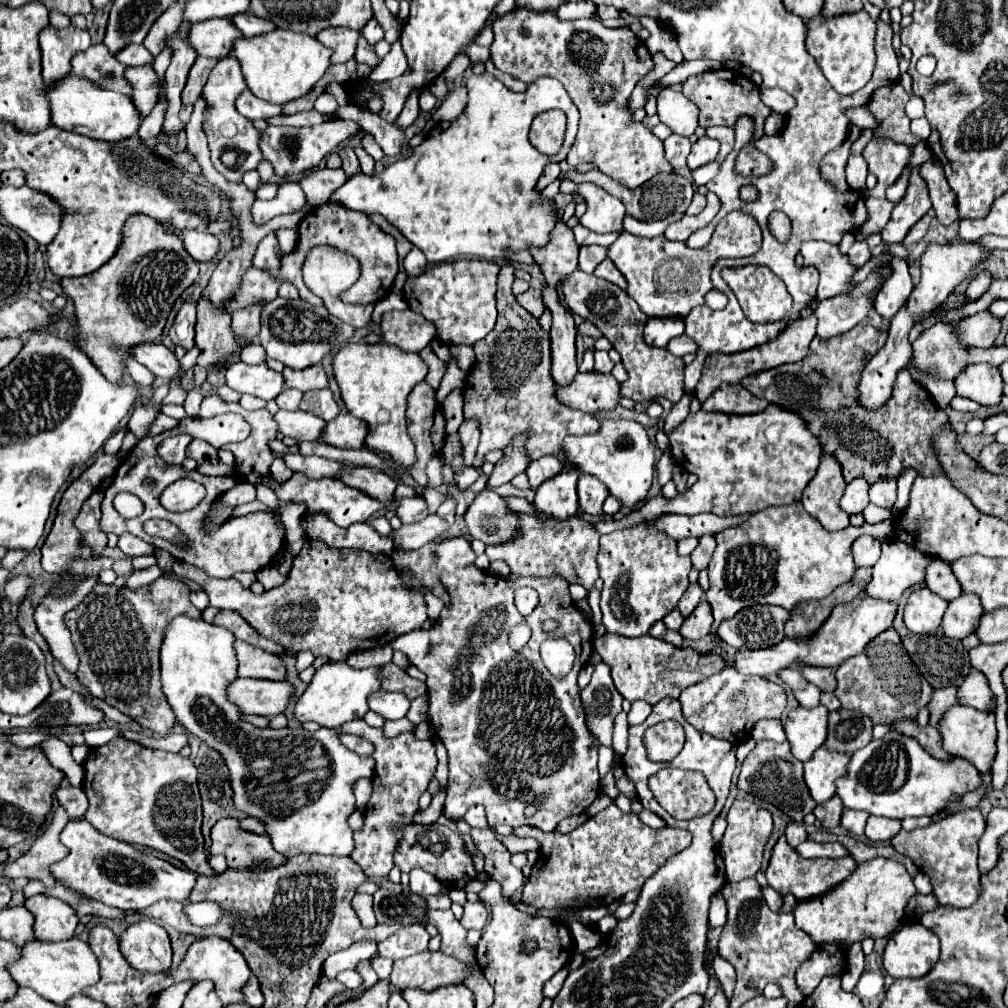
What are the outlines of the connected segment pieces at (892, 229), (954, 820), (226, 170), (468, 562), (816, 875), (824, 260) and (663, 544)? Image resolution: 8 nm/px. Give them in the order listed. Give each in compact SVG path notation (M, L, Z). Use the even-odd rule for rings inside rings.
M915 165L913 167L907 193L905 193L903 201L899 201L895 205L887 227L881 231L881 239L885 243L883 255L891 255L889 245L891 243L903 243L905 235L909 233L909 229L931 209L931 199L929 199L927 183L919 175L919 167L921 165Z
M965 809L955 815L941 819L939 823L931 823L927 829L915 831L899 831L891 845L911 857L917 867L921 867L933 885L933 893L937 895L941 905L953 907L969 907L979 897L979 869L977 869L977 841L983 835L985 819L979 809Z
M229 55L225 59L219 59L213 71L209 73L209 81L203 89L203 97L207 101L205 107L205 133L209 139L211 149L211 161L213 167L227 179L241 183L243 175L251 169L257 169L257 165L263 161L261 149L259 149L259 131L253 127L253 123L247 117L241 117L235 109L235 99L245 89L245 79L241 73L241 63Z
M453 537L453 539L441 541L441 543L429 543L429 545L423 545L421 549L415 549L415 551L395 551L395 553L393 553L393 557L391 557L393 563L395 563L395 565L405 563L405 565L411 569L411 573L413 573L413 575L401 575L405 581L409 581L409 583L411 583L417 591L421 591L421 593L423 593L425 587L429 587L431 591L435 591L437 587L443 585L445 591L447 591L447 595L449 595L449 599L451 599L451 603L443 607L441 617L433 623L431 629L405 633L405 635L397 637L397 639L391 643L391 647L397 649L397 651L403 651L403 653L411 659L411 663L417 665L417 667L427 675L427 687L429 687L429 711L427 711L427 719L429 719L431 727L435 727L435 733L439 735L439 739L443 741L443 745L447 747L447 757L449 757L449 785L447 785L447 799L445 799L443 815L445 815L447 819L459 821L471 805L483 805L485 811L487 811L487 821L489 821L489 825L501 825L501 823L503 823L503 825L511 825L511 827L533 825L533 827L543 829L545 833L549 833L549 831L553 831L553 829L557 827L557 823L559 823L561 819L565 819L565 817L569 817L569 815L579 815L579 813L583 813L583 811L595 801L595 797L599 795L599 773L597 773L597 745L599 745L599 743L591 737L591 733L589 733L589 729L587 729L587 725L585 725L585 711L583 711L581 697L579 697L579 687L577 687L577 675L579 675L581 667L587 663L587 659L589 659L589 655L591 655L591 651L593 651L593 627L591 627L591 623L589 623L587 619L583 619L583 615L581 615L581 613L577 611L577 607L573 605L573 601L571 601L571 597L569 597L569 583L567 583L565 579L561 579L561 577L521 577L521 579L515 581L515 583L509 583L507 579L499 579L499 577L495 577L495 575L491 575L491 573L487 573L487 571L479 571L479 569L473 565L475 557L477 557L477 555L473 553L473 549L471 549L471 545L467 543L465 537ZM519 587L531 587L531 589L535 589L535 591L539 593L539 603L537 603L537 607L535 607L533 613L531 613L531 629L533 629L531 641L527 643L527 647L525 647L521 653L515 653L515 651L509 647L509 643L507 643L509 629L511 629L513 625L517 625L517 623L529 619L529 617L523 617L523 615L517 611L515 603L513 603L513 593L515 593L515 589L519 589ZM547 619L555 619L555 621L559 623L557 631L551 633L551 635L547 635L547 633L541 631L541 625L543 625L543 621L547 621ZM549 637L565 637L565 639L575 647L577 659L575 659L575 665L573 665L571 673L569 673L565 679L555 679L555 677L551 677L551 673L549 673L549 671L543 667L543 663L541 663L539 645L541 645L545 639L549 639ZM495 763L509 763L509 781L507 781L507 777L503 775L503 769L497 767ZM537 799L541 801L537 813L535 813L531 819L525 819L525 815L523 815L525 807L527 807L527 805L533 805Z
M781 837L777 845L773 847L773 855L769 861L769 867L765 871L769 885L779 893L779 895L795 895L799 901L815 899L825 893L829 893L833 887L837 887L841 881L845 881L853 871L857 869L857 861L853 857L841 857L841 859L805 859L797 855L797 851L787 845L787 839Z
M805 241L801 245L801 255L805 265L817 267L821 279L817 289L817 299L829 299L841 293L849 293L849 279L857 271L845 255L839 253L837 245L829 245L823 241Z
M641 521L635 527L602 535L597 562L599 576L603 580L603 625L609 633L623 637L645 635L653 623L661 621L665 613L677 607L681 595L689 587L689 557L679 557L677 541L657 531L651 521Z

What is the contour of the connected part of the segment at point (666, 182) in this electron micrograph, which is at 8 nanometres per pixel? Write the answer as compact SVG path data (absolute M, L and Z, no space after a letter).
M594 168L586 173L580 173L571 169L567 173L561 173L559 179L569 179L573 183L589 182L601 187L614 197L621 199L625 209L627 209L627 215L639 219L639 221L657 221L657 219L667 219L675 213L685 213L687 207L690 205L692 197L695 193L693 183L687 177L681 177L677 173L659 173L655 175L653 179L649 179L645 185L629 191L609 176L603 174L597 168Z

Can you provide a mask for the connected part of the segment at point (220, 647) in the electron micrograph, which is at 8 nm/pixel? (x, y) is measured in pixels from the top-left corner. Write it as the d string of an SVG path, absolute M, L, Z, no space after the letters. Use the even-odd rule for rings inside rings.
M175 617L167 629L161 645L161 685L177 721L207 747L221 753L229 767L229 779L233 785L235 809L247 817L255 817L265 825L265 833L273 843L273 849L285 857L299 853L321 855L349 855L353 851L353 829L347 819L355 811L353 785L361 777L371 777L375 769L373 757L361 757L347 749L339 741L337 729L319 729L315 733L297 729L261 729L241 719L241 711L227 699L227 685L237 679L237 657L233 647L233 633L225 627L217 627L205 621L189 617ZM293 747L309 747L307 759L293 759Z

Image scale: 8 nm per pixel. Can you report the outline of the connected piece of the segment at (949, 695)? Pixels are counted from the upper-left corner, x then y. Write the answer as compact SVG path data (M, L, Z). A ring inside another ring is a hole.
M935 689L933 699L929 703L931 709L931 725L937 727L937 721L941 719L943 711L957 705L957 689Z

